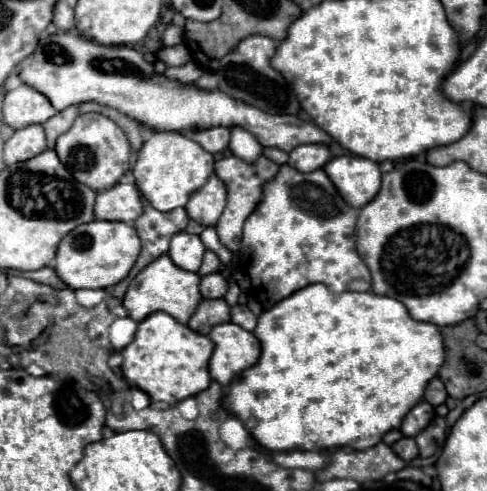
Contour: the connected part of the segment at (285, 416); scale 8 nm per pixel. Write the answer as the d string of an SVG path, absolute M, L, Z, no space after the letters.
M321 283L307 285L273 309L261 313L253 335L261 341L261 359L235 377L225 407L271 451L323 451L329 447L369 449L387 431L399 429L405 413L423 399L427 383L445 361L439 327L415 321L401 301L365 293L333 293Z

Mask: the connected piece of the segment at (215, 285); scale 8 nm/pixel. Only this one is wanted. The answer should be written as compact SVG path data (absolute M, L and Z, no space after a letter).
M211 273L201 279L201 295L205 299L219 299L227 293L227 279L221 273Z

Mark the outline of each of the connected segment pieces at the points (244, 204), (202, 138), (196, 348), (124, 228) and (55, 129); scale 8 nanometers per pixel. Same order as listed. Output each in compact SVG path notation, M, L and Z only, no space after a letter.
M231 155L231 157L223 157L221 161L215 163L215 173L219 179L223 179L223 183L227 185L227 205L223 215L219 217L219 223L215 225L219 241L229 249L229 251L237 251L241 245L241 233L243 233L243 223L245 219L253 213L253 209L257 207L259 199L261 199L261 187L263 183L271 181L277 173L279 165L269 161L267 157L259 157L257 163L247 165L245 161L241 161L239 157Z
M213 127L213 129L191 133L191 139L197 141L209 153L223 153L229 147L231 131L227 127Z
M157 312L139 323L135 339L123 349L123 375L131 387L145 391L151 401L177 405L179 401L205 391L211 383L207 363L213 353L213 341L187 325L173 321L167 313Z
M91 221L73 229L57 249L55 273L71 289L105 289L125 279L141 251L137 231L131 223Z
M73 105L73 107L67 107L67 109L59 111L55 117L51 117L49 121L43 123L45 133L47 133L47 145L49 145L49 149L55 147L55 139L57 139L61 133L69 131L69 127L73 125L73 121L75 121L77 115L79 115L79 111L77 111L77 107Z

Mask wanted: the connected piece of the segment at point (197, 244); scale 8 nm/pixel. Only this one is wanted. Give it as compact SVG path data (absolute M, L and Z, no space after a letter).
M189 233L173 235L169 257L177 267L185 271L199 271L203 253L205 253L205 245L201 243L199 235L189 235Z

